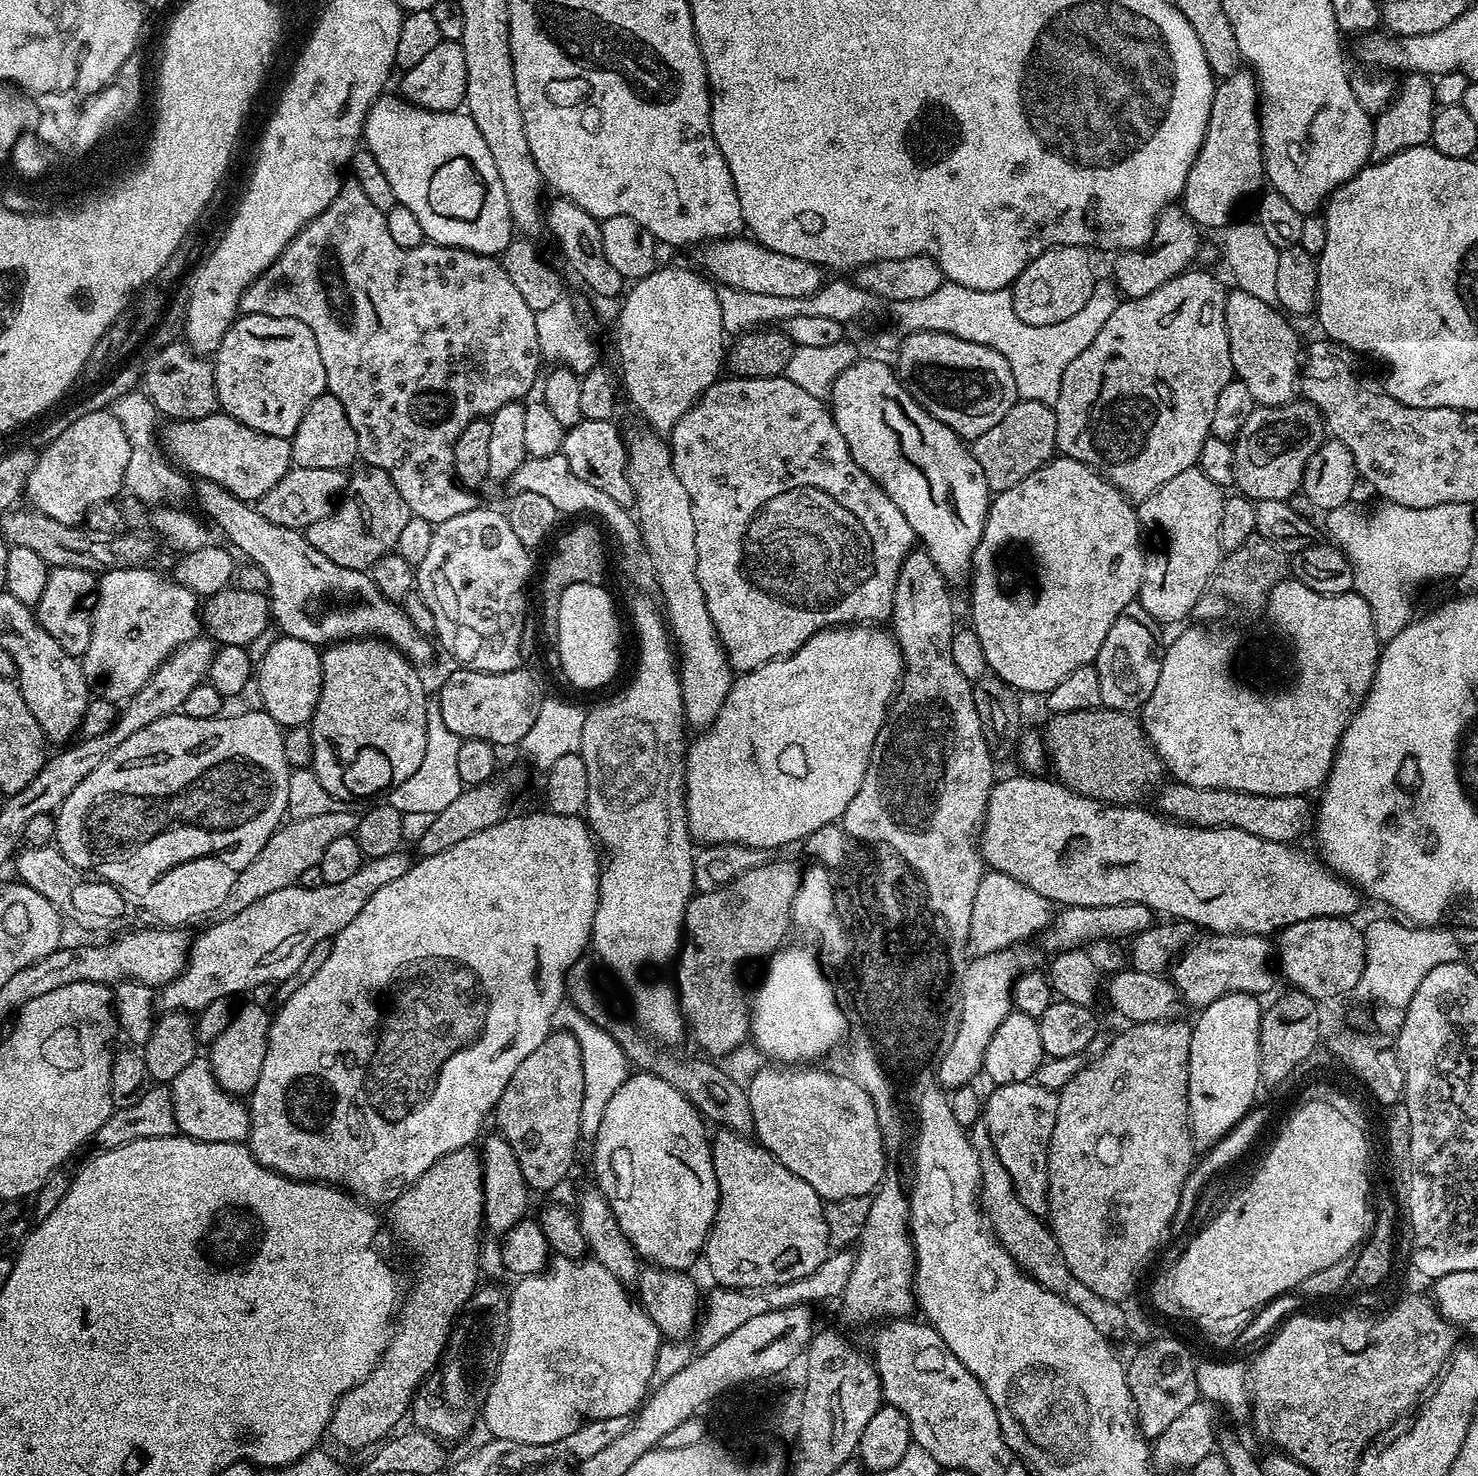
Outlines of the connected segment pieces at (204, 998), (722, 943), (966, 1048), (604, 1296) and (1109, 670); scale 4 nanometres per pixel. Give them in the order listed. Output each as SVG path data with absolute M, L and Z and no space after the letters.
M401 850L392 854L382 854L382 858L368 858L363 861L361 867L355 871L350 878L333 885L323 884L317 889L302 889L297 886L277 890L274 894L268 894L261 901L254 902L241 913L234 914L227 918L220 918L217 924L212 924L200 937L191 941L188 950L188 963L183 970L170 981L163 985L164 1008L178 1012L199 1014L203 1008L210 1006L214 998L223 996L235 997L235 992L248 994L252 988L263 984L273 984L294 974L298 966L302 966L302 958L318 946L318 942L323 940L331 941L332 937L339 934L350 922L354 922L358 910L366 906L370 894L374 890L382 890L394 878L402 878L406 870L410 867L410 859L407 851Z
M792 858L769 859L756 869L746 870L728 884L709 892L697 891L686 906L684 930L678 959L675 961L676 980L674 987L680 997L680 1009L684 1015L687 1031L696 1039L701 1053L712 1058L728 1056L743 1040L747 1041L752 1026L749 993L744 993L740 981L740 967L747 960L760 960L772 955L785 943L784 935L790 929L792 903L800 889L802 868Z
M1036 942L1015 944L994 954L977 956L965 963L960 974L960 1021L958 1034L954 1034L954 1046L942 1058L939 1081L941 1089L963 1088L973 1083L972 1079L981 1075L986 1058L986 1046L994 1038L994 1030L1013 1011L1012 985L1023 972L1031 972L1041 967L1044 956Z
M556 1256L543 1272L533 1276L521 1276L515 1281L516 1289L511 1289L508 1298L508 1313L510 1314L510 1326L506 1346L502 1350L500 1365L496 1371L494 1382L488 1391L488 1397L482 1409L482 1424L488 1427L487 1435L497 1440L509 1440L510 1442L522 1442L523 1444L553 1444L564 1440L566 1434L574 1434L589 1420L606 1420L619 1418L620 1416L631 1417L640 1408L648 1396L654 1384L655 1360L662 1343L662 1337L658 1326L648 1316L643 1304L628 1297L629 1289L606 1266L599 1264L591 1258L571 1260L565 1256Z
M1138 602L1128 604L1126 610L1114 618L1114 626L1110 626L1110 634L1106 634L1106 642L1102 642L1102 650L1098 650L1094 661L1103 707L1131 714L1143 709L1150 694L1154 694L1154 686L1158 686L1158 674L1162 670L1165 645L1160 644L1160 632L1162 625L1146 614Z

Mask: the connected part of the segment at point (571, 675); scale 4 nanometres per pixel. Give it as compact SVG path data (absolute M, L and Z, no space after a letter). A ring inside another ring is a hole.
M578 582L574 586L566 586L558 602L554 647L560 655L560 668L564 671L565 678L576 688L600 688L603 684L610 683L620 668L620 620L616 617L616 604L604 587L603 583Z

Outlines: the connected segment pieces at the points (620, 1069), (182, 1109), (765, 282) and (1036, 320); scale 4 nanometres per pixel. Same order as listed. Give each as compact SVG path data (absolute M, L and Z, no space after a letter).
M562 1006L556 1012L555 1023L563 1031L569 1032L578 1042L578 1050L582 1054L582 1118L580 1119L580 1135L584 1138L595 1138L598 1126L602 1126L602 1118L606 1114L606 1105L618 1086L626 1082L630 1075L630 1065L622 1046L618 1046L611 1031L603 1023L586 1018L578 1009Z
M197 1055L192 1062L187 1063L178 1076L170 1083L172 1097L174 1098L174 1118L178 1122L178 1133L188 1136L191 1140L198 1142L234 1142L235 1144L245 1143L250 1134L249 1105L244 1104L239 1095L230 1093L222 1087L214 1078L212 1068L203 1055Z
M752 238L744 239L714 240L703 245L703 271L717 285L725 284L738 290L750 290L754 294L771 294L782 298L806 298L813 296L820 288L822 269L819 264L802 262L802 258L790 258L790 254L778 254L778 250L770 250Z
M1058 246L1038 254L1038 258L1034 258L1034 262L1030 262L1026 270L1022 270L1010 289L1014 314L1018 314L1018 318L1030 326L1054 326L1054 322L1066 322L1066 318L1078 314L1078 310L1082 310L1086 302L1090 302L1090 294L1098 279L1098 273L1092 269L1092 260L1088 256L1091 256L1089 249L1078 246Z

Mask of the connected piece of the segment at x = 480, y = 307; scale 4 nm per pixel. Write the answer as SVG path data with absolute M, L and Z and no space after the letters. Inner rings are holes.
M345 183L334 202L330 202L330 206L322 210L322 214L315 216L289 242L286 250L282 250L278 259L246 289L240 299L240 312L257 312L274 318L294 318L310 326L310 334L314 334L314 342L318 342L318 354L322 354L322 366L326 366L327 391L338 398L338 402L342 402L342 410L346 410L346 418L350 418L350 426L354 426L359 459L365 465L386 470L386 474L390 474L390 482L394 482L398 494L402 494L413 516L426 518L426 522L435 526L450 518L458 518L458 514L466 514L466 510L474 510L478 506L477 493L460 487L456 477L452 475L454 442L458 434L462 434L462 430L470 426L472 420L491 417L502 406L523 401L523 396L535 384L537 387L542 357L538 346L536 313L530 310L530 306L526 306L522 294L518 294L514 282L510 282L510 274L506 274L499 259L431 242L419 244L417 248L403 248L398 246L398 242L394 242L394 238L390 238L384 213L378 210L378 206L371 204L370 198L366 198L366 193L357 184Z

